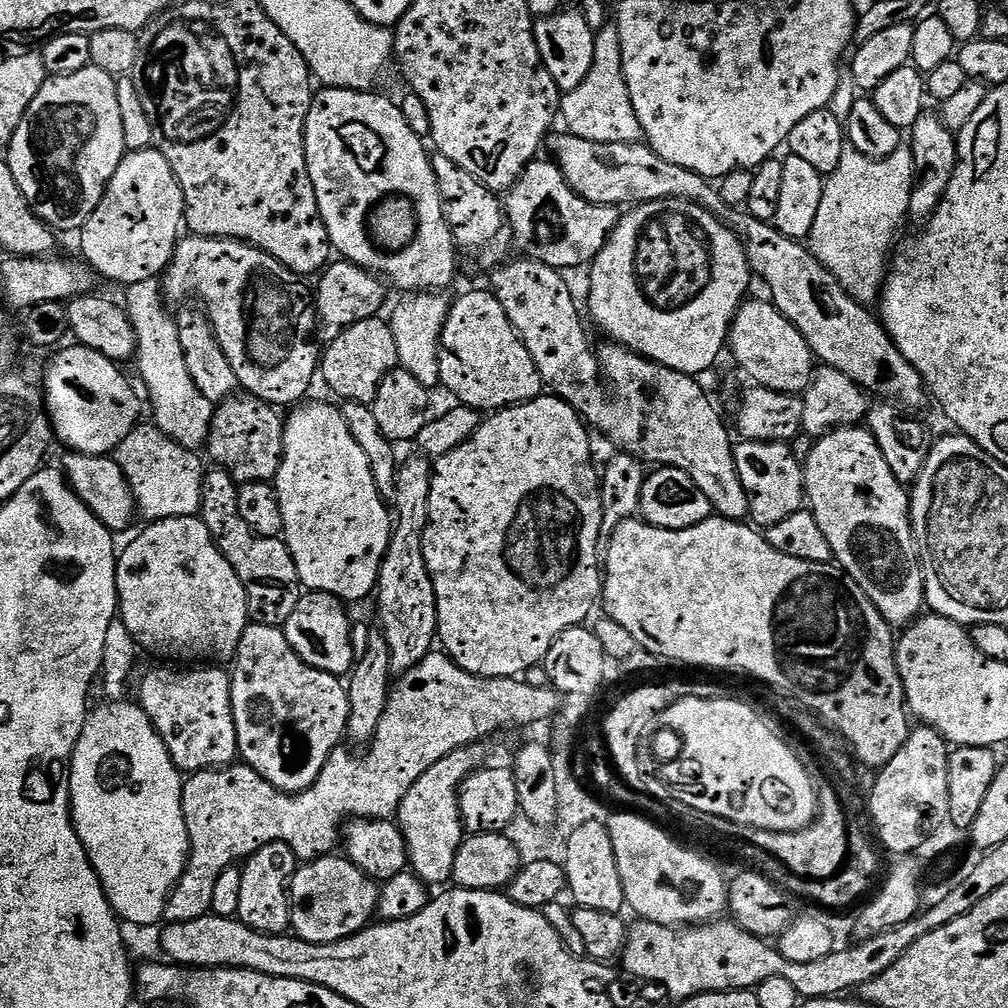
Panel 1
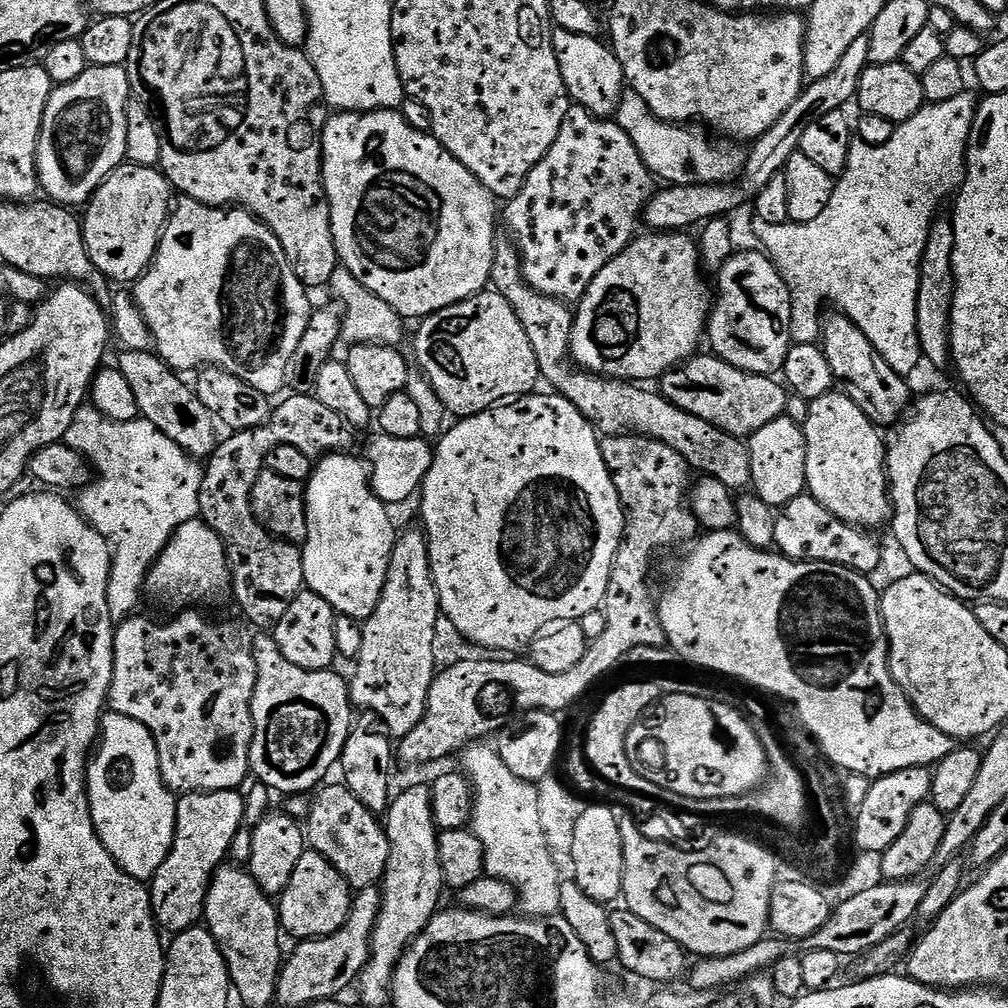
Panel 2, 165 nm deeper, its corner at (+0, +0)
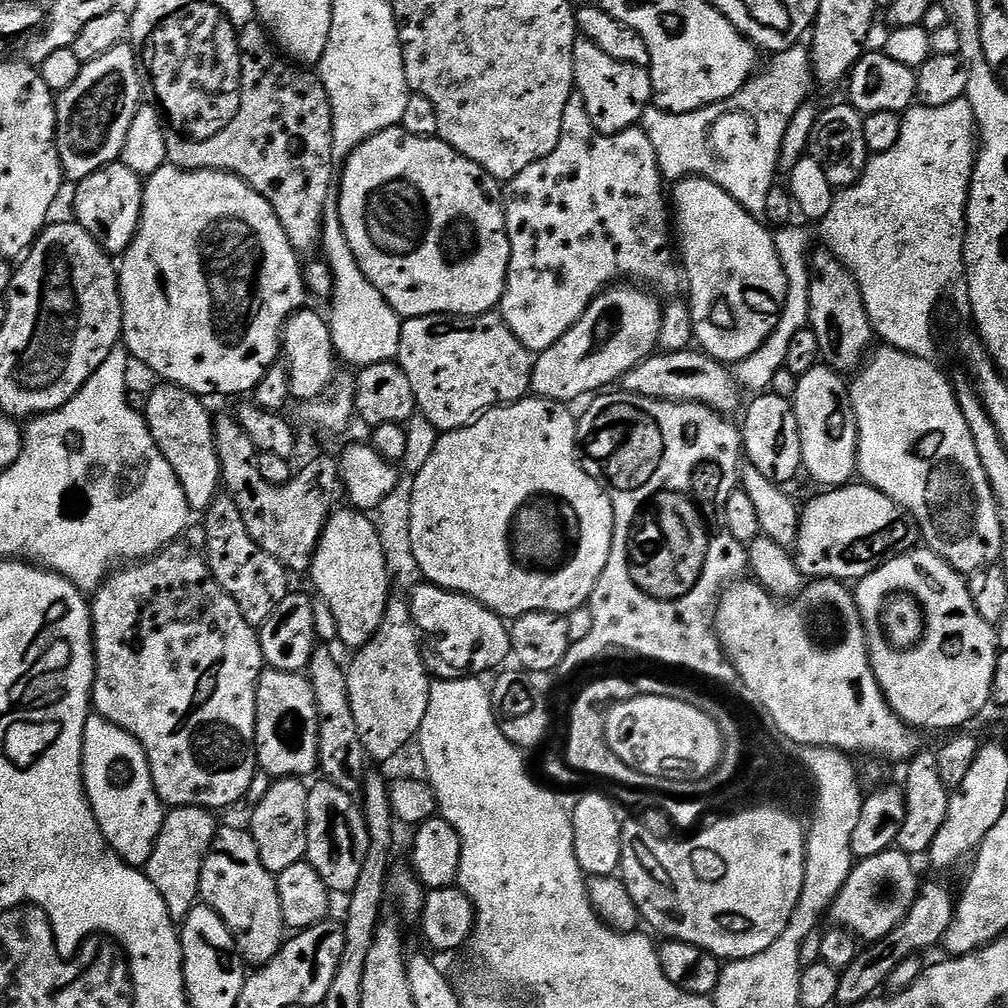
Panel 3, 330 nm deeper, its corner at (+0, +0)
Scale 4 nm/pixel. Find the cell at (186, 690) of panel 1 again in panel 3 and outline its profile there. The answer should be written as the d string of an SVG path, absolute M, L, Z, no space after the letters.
M184 542L169 544L155 556L129 563L121 572L113 571L96 589L90 600L92 610L92 647L96 654L96 677L92 683L92 703L95 715L106 718L114 726L126 730L142 746L148 759L154 790L160 795L161 804L174 808L228 808L245 799L250 784L258 771L256 763L256 691L260 674L265 671L264 655L257 629L238 610L238 602L218 586L208 568L207 559L195 547Z

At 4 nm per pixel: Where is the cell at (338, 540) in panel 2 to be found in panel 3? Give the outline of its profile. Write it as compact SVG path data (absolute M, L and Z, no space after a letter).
M344 506L332 513L320 535L310 573L315 595L330 608L337 623L339 643L359 650L374 638L388 609L390 581L382 542L373 521L363 511Z

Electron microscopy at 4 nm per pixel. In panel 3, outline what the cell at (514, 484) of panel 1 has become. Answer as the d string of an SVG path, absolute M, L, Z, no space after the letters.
M525 398L515 404L505 404L489 408L487 412L476 417L464 428L456 428L452 432L440 435L434 446L434 454L412 476L413 490L410 502L410 545L413 547L414 558L421 568L423 579L429 584L436 584L447 591L457 592L477 600L482 606L488 607L503 618L515 618L531 612L559 612L567 614L585 607L591 601L592 591L606 570L606 562L610 558L610 546L614 538L614 510L612 497L599 479L595 480L582 465L576 461L577 417L567 403L559 400L543 398Z

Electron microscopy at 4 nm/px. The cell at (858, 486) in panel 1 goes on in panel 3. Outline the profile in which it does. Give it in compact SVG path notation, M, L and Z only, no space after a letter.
M827 366L811 368L797 382L797 392L792 397L796 412L798 434L802 442L802 468L824 490L843 488L853 483L856 470L856 419L852 413L852 398L845 377Z

